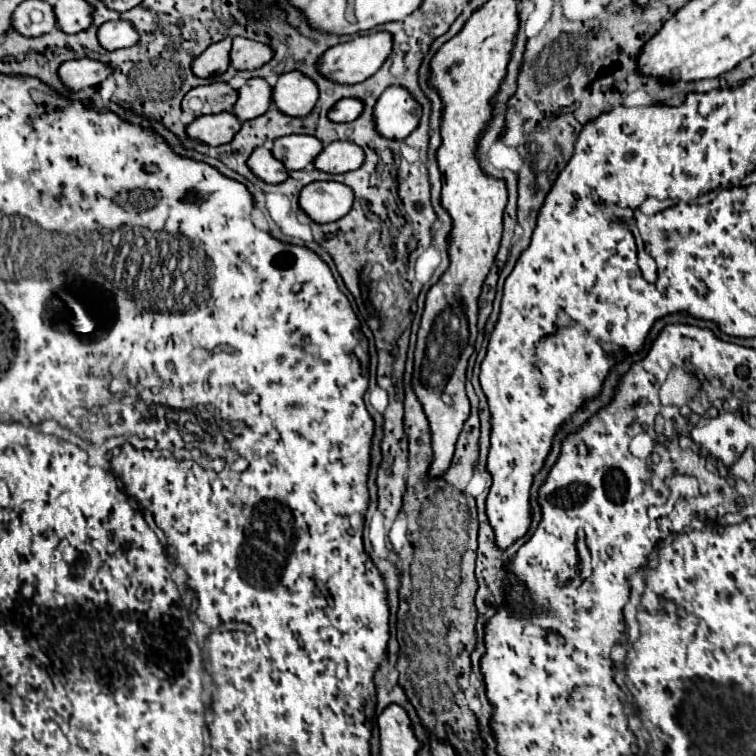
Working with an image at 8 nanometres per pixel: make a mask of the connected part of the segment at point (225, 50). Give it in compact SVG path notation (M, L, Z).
M231 37L207 47L199 57L193 61L193 73L197 77L211 77L217 73L225 73L231 65Z

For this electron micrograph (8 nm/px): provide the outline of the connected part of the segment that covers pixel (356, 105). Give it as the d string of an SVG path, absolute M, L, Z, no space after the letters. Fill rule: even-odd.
M349 97L335 103L333 111L329 111L329 119L337 123L347 123L347 121L355 121L361 113L363 113L363 101Z

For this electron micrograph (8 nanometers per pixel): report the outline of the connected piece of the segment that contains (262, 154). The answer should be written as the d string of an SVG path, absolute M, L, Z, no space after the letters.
M257 147L251 153L249 167L251 167L251 171L259 179L263 179L265 183L273 183L273 185L283 183L289 177L285 165L279 159L275 159L273 153L271 153L271 149L267 149L267 147Z

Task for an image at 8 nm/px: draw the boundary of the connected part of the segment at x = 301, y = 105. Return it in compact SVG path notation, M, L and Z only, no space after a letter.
M289 71L281 75L273 87L273 105L291 117L307 115L315 107L317 97L317 83L301 71Z

